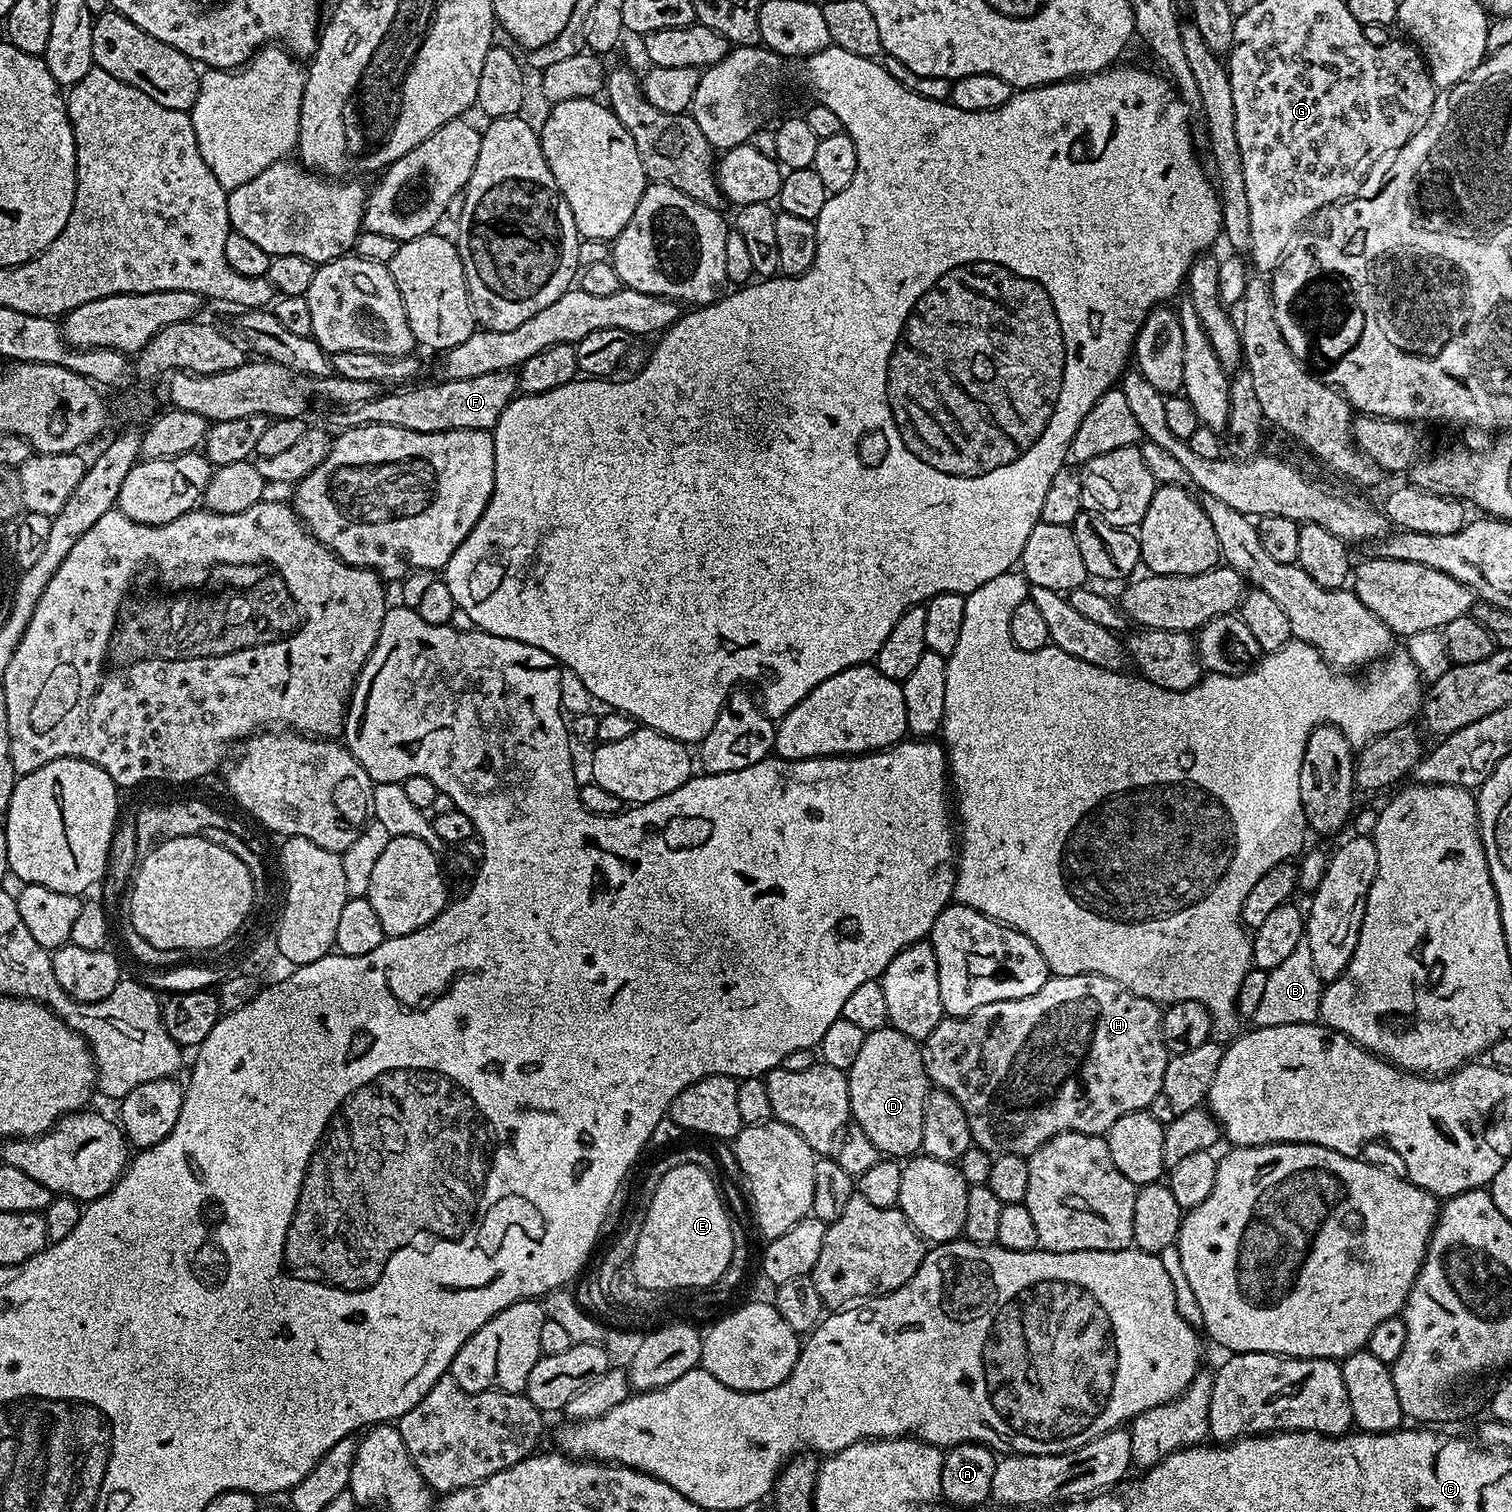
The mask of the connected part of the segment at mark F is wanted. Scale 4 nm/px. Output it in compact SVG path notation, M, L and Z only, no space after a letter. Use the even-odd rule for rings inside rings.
M512 372L478 374L478 378L441 379L440 384L420 384L417 388L388 390L372 400L358 402L349 408L333 411L332 424L336 430L357 428L363 424L402 426L419 432L445 432L446 430L470 430L495 428L502 410L518 392L518 380Z

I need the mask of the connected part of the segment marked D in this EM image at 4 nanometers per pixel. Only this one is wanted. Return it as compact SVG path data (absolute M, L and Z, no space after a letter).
M879 1028L865 1035L854 1066L846 1071L851 1119L866 1130L866 1138L870 1138L885 1157L911 1158L917 1155L923 1142L924 1108L930 1091L921 1045L897 1028Z

